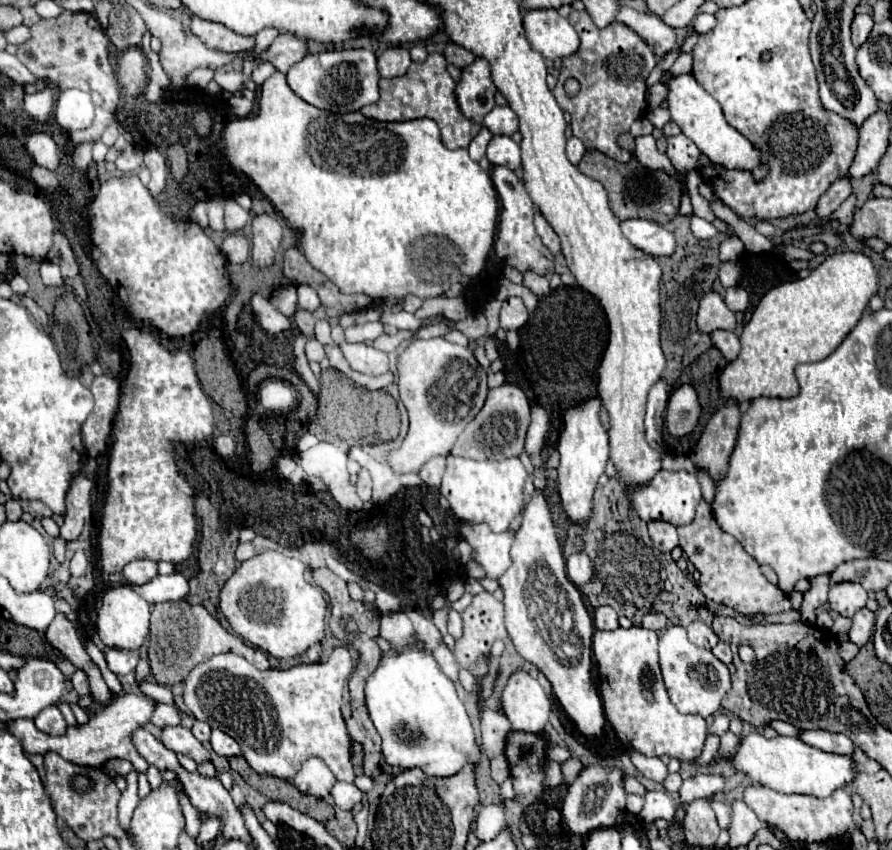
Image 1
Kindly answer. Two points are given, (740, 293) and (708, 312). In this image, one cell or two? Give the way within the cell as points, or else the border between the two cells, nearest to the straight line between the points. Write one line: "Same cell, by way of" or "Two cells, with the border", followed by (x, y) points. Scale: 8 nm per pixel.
Two cells, with the border (723, 298), (726, 301), (726, 306), (728, 306), (730, 310), (733, 310), (736, 313)

